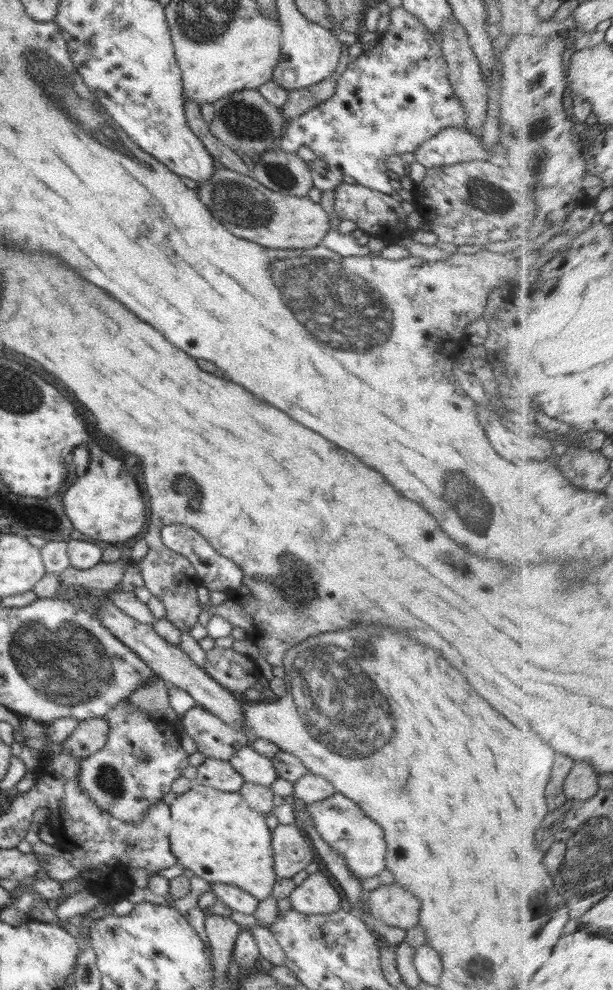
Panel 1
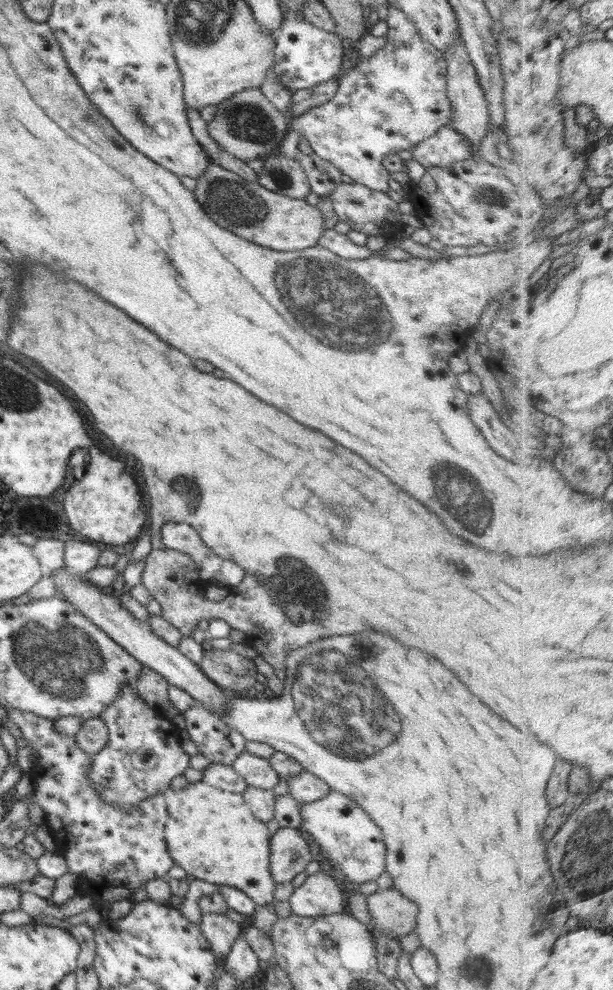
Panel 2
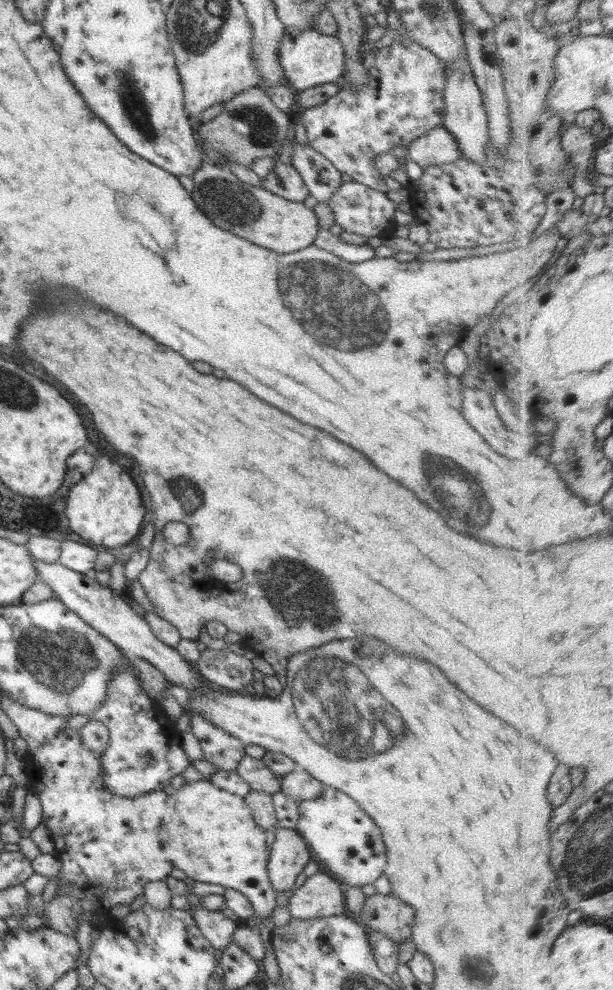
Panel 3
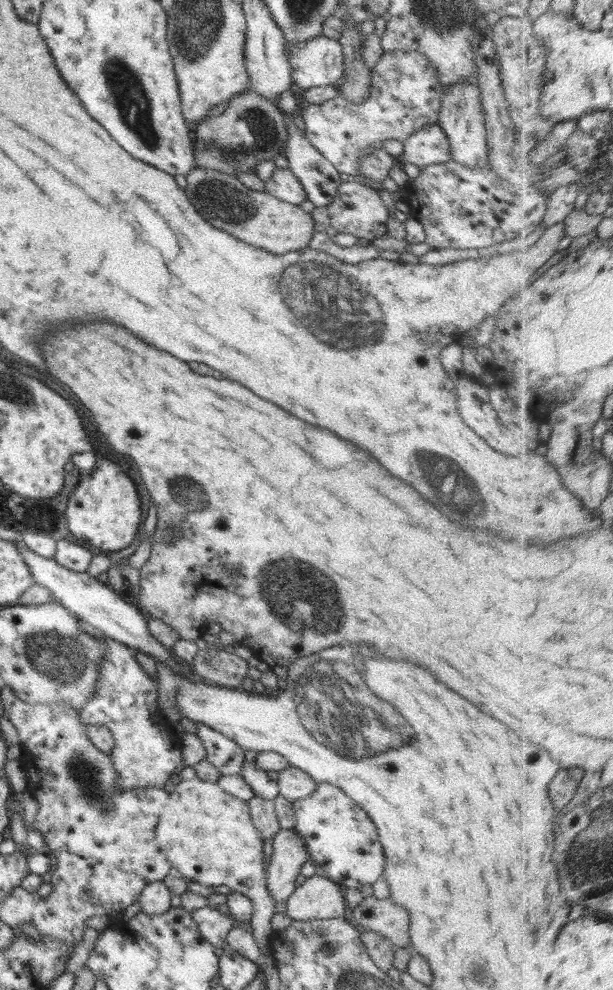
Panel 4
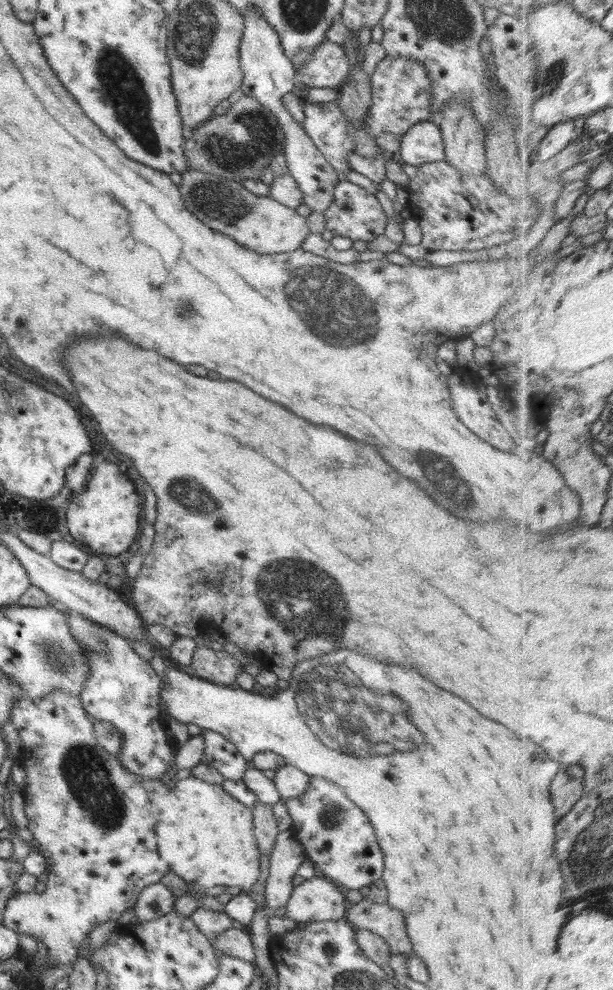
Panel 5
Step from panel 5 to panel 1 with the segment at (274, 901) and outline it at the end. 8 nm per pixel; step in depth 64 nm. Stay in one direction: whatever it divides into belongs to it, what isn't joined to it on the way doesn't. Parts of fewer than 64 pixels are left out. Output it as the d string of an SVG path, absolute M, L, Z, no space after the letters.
M278 823L271 831L274 874L277 879L292 879L297 873L306 870L310 862L317 860L306 839L296 825Z

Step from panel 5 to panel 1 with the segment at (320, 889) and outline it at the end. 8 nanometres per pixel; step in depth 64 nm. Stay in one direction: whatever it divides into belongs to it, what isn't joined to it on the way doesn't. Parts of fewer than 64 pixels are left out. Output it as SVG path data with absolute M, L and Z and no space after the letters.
M321 872L310 874L291 892L291 908L302 914L328 914L342 908L342 898Z

